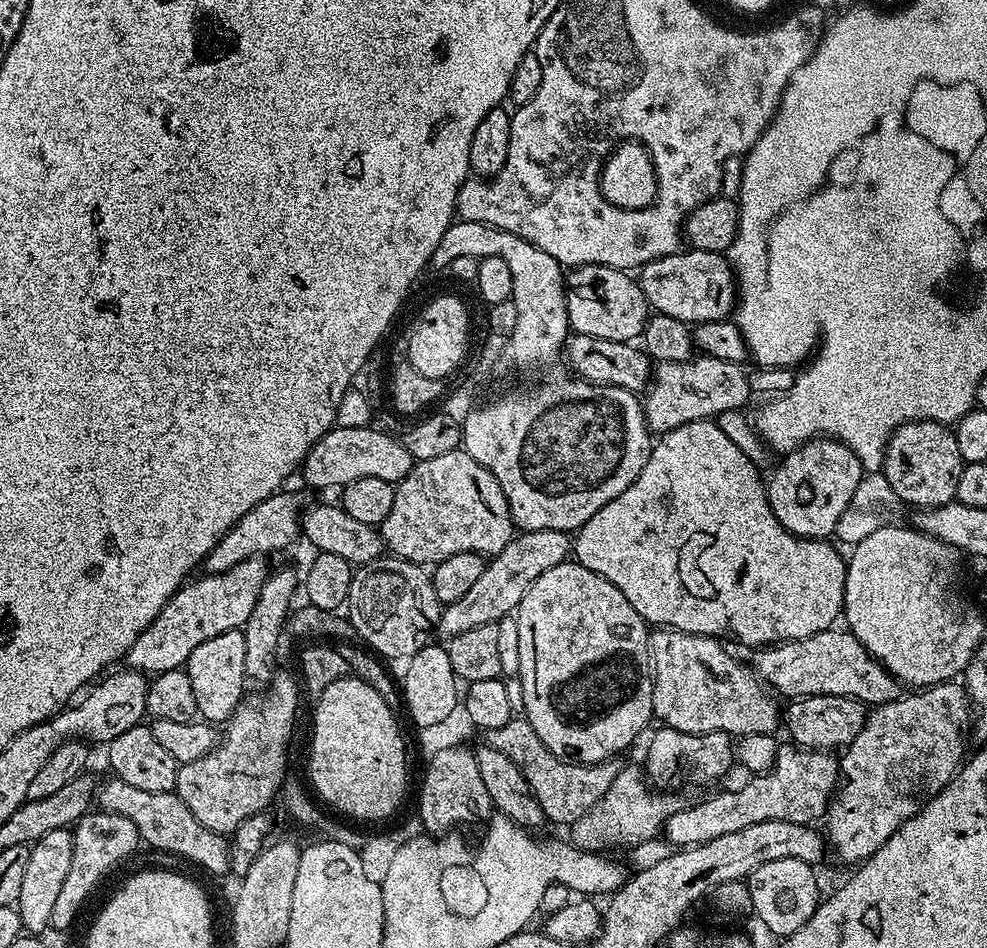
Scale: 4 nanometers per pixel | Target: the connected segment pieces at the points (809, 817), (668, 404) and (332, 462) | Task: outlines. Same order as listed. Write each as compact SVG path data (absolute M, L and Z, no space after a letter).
M784 746L777 747L776 764L770 772L753 775L749 784L733 792L711 795L701 804L674 814L666 821L662 831L668 843L673 846L705 844L714 838L722 838L722 834L754 826L754 822L781 820L812 824L819 816L821 819L827 813L841 779L840 761L828 753L831 751L816 746L804 746L796 751L800 752L787 752Z
M707 354L690 360L657 363L654 379L642 400L647 425L653 433L663 434L686 422L707 420L723 412L743 409L752 396L752 380L739 364L722 362Z
M376 426L366 428L338 428L333 427L320 439L308 457L304 459L302 473L304 480L312 486L337 484L343 486L354 482L358 478L382 478L398 482L406 478L412 469L413 458L403 439L395 440L384 432L379 432Z

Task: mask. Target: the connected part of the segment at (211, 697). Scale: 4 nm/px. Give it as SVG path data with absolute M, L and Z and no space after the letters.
M238 628L214 634L214 638L206 638L206 642L202 642L202 646L198 646L194 654L190 654L186 671L190 678L190 687L194 689L194 702L198 702L198 713L205 721L224 722L232 715L244 688L246 660L246 638Z

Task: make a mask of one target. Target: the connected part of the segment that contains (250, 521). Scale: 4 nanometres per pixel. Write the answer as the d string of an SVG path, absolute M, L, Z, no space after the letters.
M281 490L275 496L266 498L247 512L237 524L216 544L214 550L204 561L202 568L205 573L224 572L238 562L250 556L265 554L274 548L282 548L302 532L302 511L296 496L287 490Z

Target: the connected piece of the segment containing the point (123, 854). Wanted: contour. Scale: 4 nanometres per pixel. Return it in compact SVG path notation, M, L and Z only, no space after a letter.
M89 810L76 820L71 829L72 857L70 868L66 873L66 882L62 882L62 891L54 902L54 914L51 927L68 928L72 919L80 912L84 899L96 888L96 883L115 866L119 860L124 860L136 847L141 847L142 841L134 822L120 812L107 810Z

